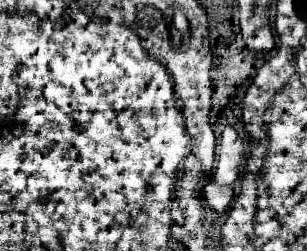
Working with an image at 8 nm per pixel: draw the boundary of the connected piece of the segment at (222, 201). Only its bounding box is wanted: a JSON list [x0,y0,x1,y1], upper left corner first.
[202,182,234,212]

